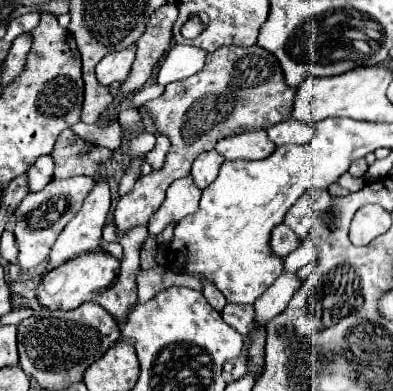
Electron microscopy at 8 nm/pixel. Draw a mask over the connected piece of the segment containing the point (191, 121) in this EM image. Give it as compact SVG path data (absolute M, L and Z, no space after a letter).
M258 45L220 47L210 53L200 73L166 85L166 91L158 99L144 105L144 111L154 121L156 131L170 139L172 147L162 169L142 175L134 189L120 197L114 211L114 223L118 231L148 223L148 219L162 205L170 183L190 175L192 161L200 153L212 151L220 139L244 131L268 129L280 121L286 121L292 113L294 93L296 89L284 83L284 75L276 57Z

